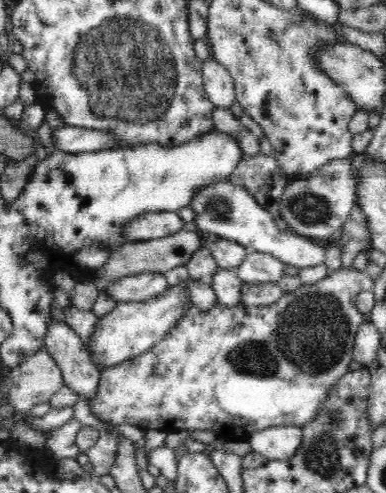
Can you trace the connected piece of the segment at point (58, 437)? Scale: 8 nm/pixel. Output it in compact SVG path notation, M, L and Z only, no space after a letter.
M73 417L63 427L56 429L52 435L47 436L46 451L54 459L61 459L64 457L72 457L76 459L81 453L75 439L77 433L83 429L84 425Z

